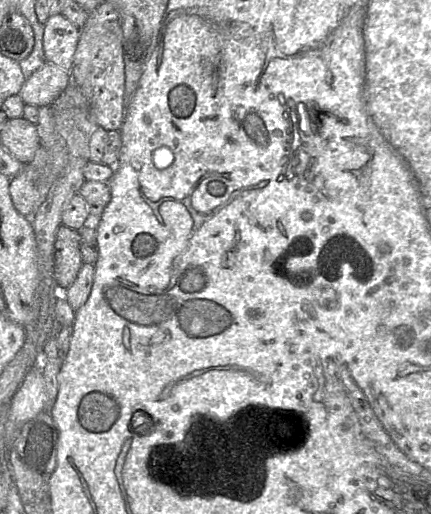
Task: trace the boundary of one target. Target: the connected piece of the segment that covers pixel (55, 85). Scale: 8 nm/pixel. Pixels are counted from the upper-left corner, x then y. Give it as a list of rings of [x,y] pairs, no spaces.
[[[46,62],[27,78],[19,92],[24,104],[37,107],[50,105],[66,88],[70,72]]]

